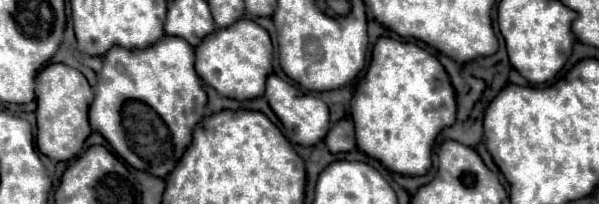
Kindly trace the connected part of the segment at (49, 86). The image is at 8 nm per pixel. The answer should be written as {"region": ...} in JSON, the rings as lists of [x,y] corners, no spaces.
{"region":[[[51,63],[43,67],[37,75],[35,97],[37,97],[37,149],[51,161],[73,159],[81,151],[85,139],[91,135],[89,121],[85,119],[85,111],[93,101],[91,85],[77,69],[67,67],[63,63]]]}

